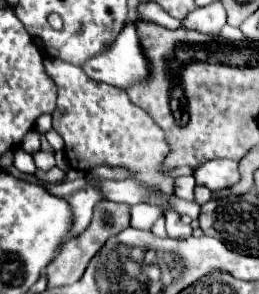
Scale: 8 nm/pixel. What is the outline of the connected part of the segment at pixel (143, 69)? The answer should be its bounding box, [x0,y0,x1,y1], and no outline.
[82,25,148,89]

